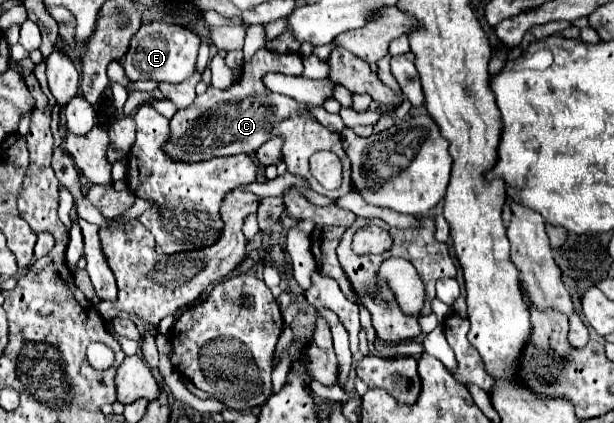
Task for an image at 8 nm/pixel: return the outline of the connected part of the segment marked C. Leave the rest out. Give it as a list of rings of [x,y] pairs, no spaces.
[[[261,47],[253,55],[253,59],[243,67],[239,83],[233,83],[225,91],[217,91],[215,87],[209,87],[203,95],[199,95],[195,99],[193,105],[189,105],[187,109],[181,109],[173,115],[169,139],[163,143],[165,155],[175,161],[183,161],[183,163],[199,163],[199,161],[207,161],[211,157],[221,157],[221,155],[253,153],[275,133],[275,135],[283,137],[285,163],[291,173],[297,173],[303,177],[313,177],[309,171],[309,157],[321,149],[329,149],[343,163],[343,183],[335,191],[319,189],[319,193],[327,195],[331,199],[337,199],[337,197],[353,191],[349,157],[345,155],[345,151],[341,147],[341,135],[331,133],[315,117],[291,117],[293,113],[299,113],[305,107],[291,97],[277,95],[277,93],[263,89],[261,77],[269,71],[301,75],[301,71],[303,71],[301,55],[299,53],[275,53],[275,51],[269,51],[267,47]]]

